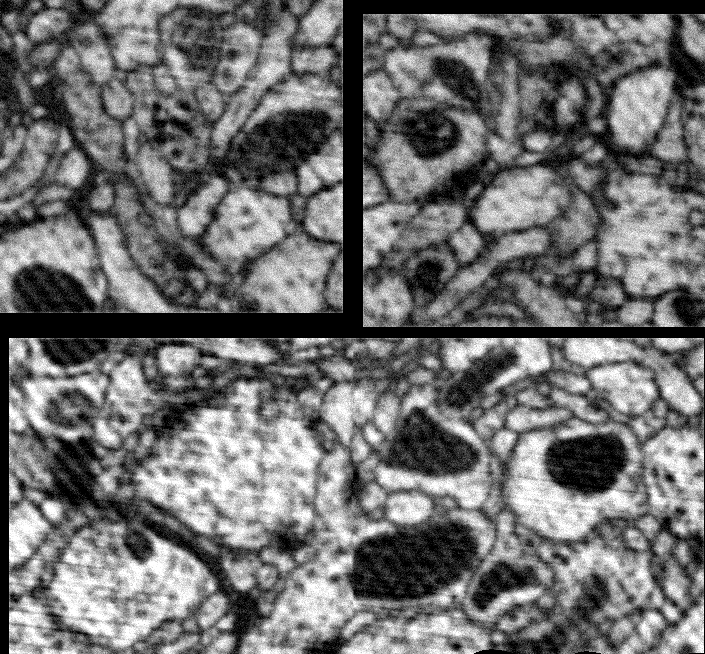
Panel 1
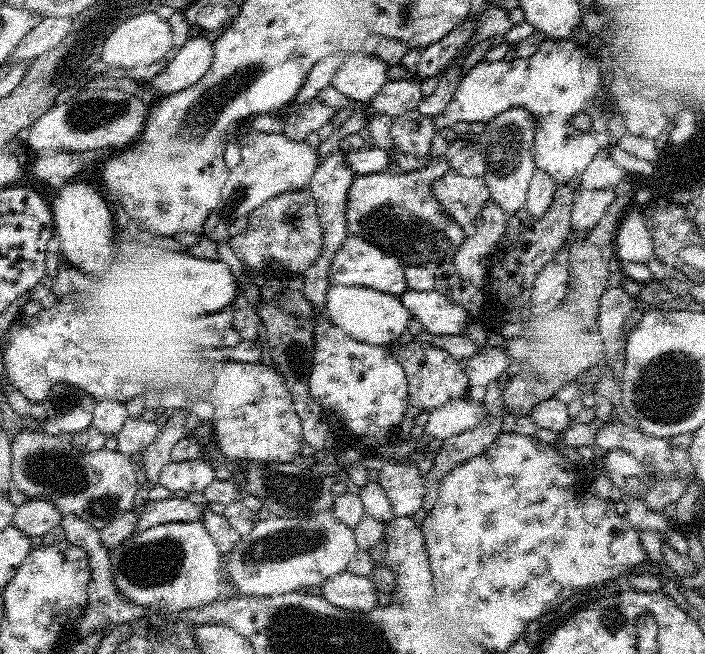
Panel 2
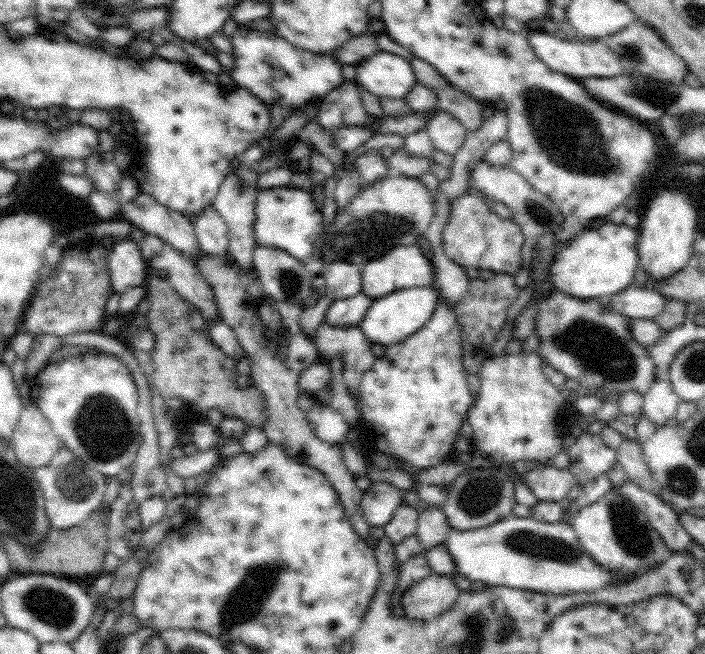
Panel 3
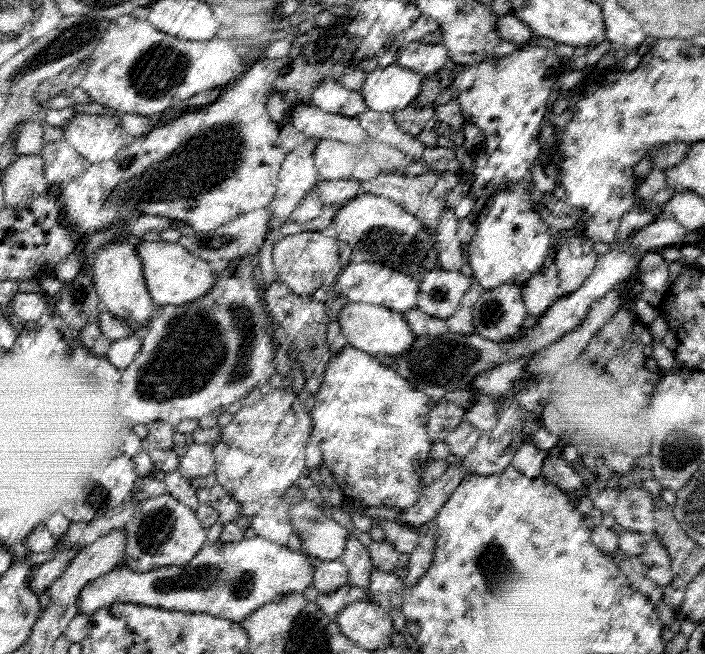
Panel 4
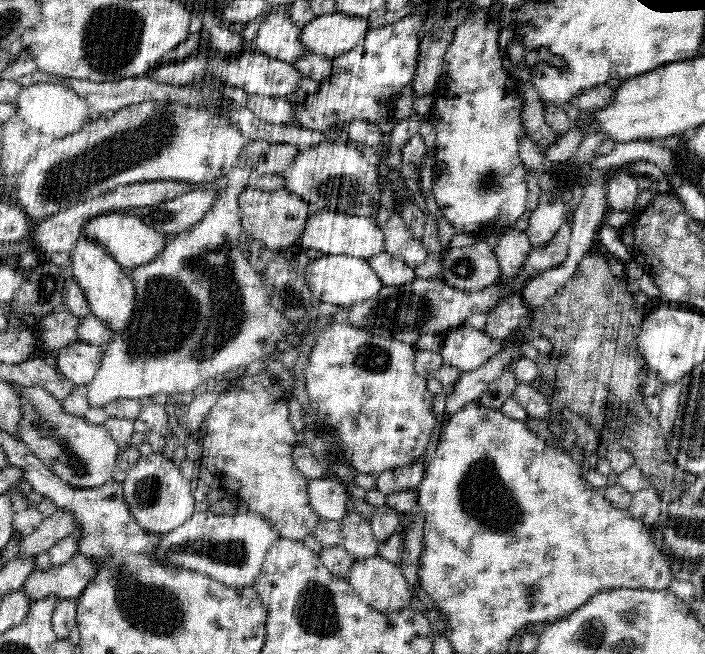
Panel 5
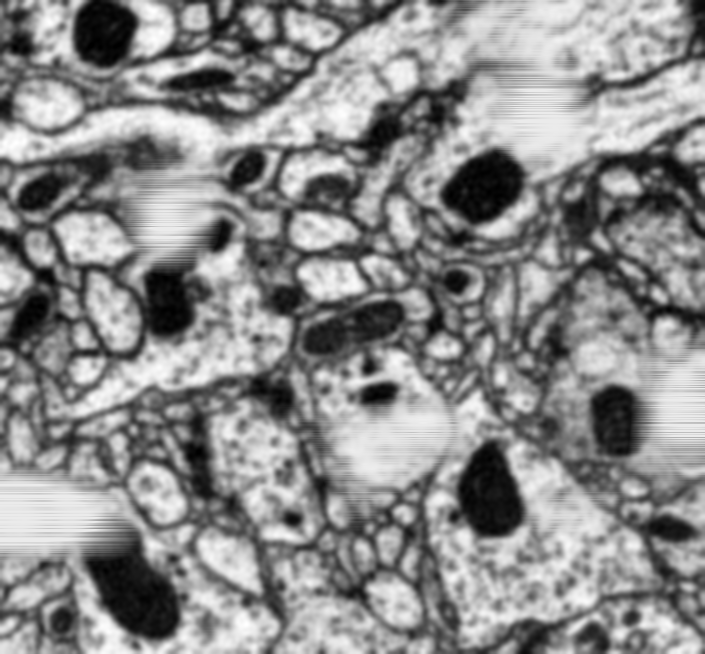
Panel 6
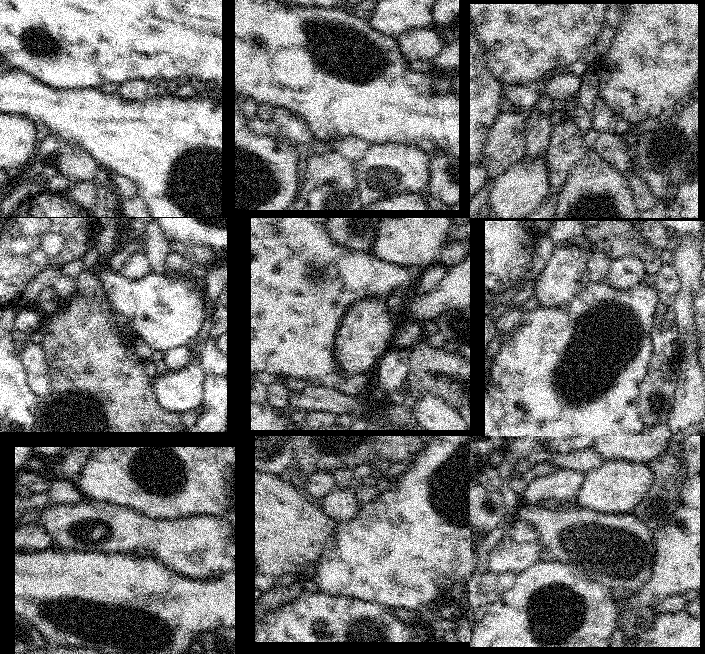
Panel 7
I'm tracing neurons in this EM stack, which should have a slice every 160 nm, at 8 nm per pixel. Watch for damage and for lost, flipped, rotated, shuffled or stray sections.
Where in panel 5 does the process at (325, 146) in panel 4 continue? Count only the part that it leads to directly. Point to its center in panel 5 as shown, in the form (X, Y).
(278, 111)

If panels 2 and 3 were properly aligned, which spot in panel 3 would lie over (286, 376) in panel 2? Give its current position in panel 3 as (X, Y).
(482, 369)

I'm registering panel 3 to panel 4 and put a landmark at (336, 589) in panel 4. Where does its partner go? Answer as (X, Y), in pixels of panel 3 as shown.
(446, 573)

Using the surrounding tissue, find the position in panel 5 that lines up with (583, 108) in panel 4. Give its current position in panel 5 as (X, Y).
(543, 43)

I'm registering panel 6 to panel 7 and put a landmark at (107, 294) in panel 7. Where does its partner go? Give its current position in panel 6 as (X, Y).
(588, 299)

